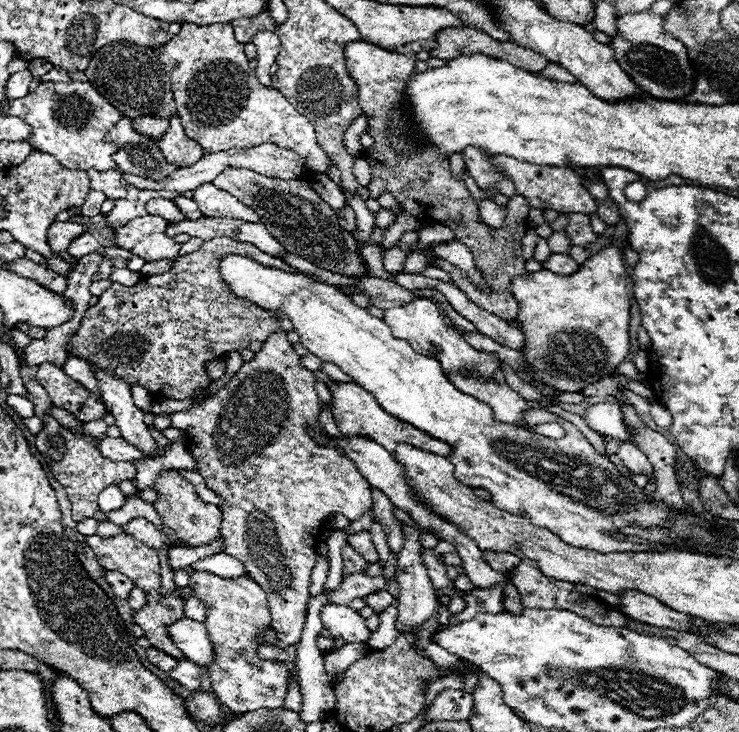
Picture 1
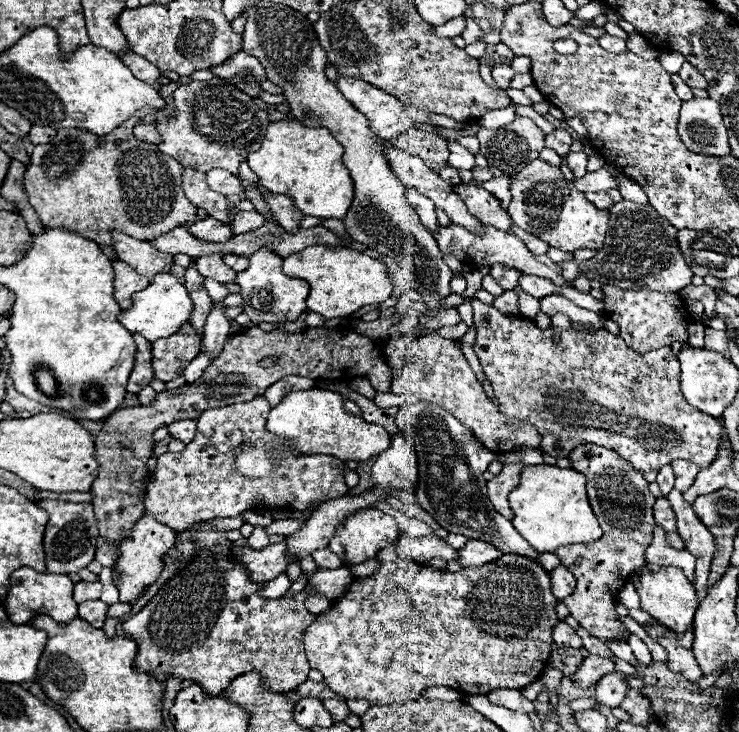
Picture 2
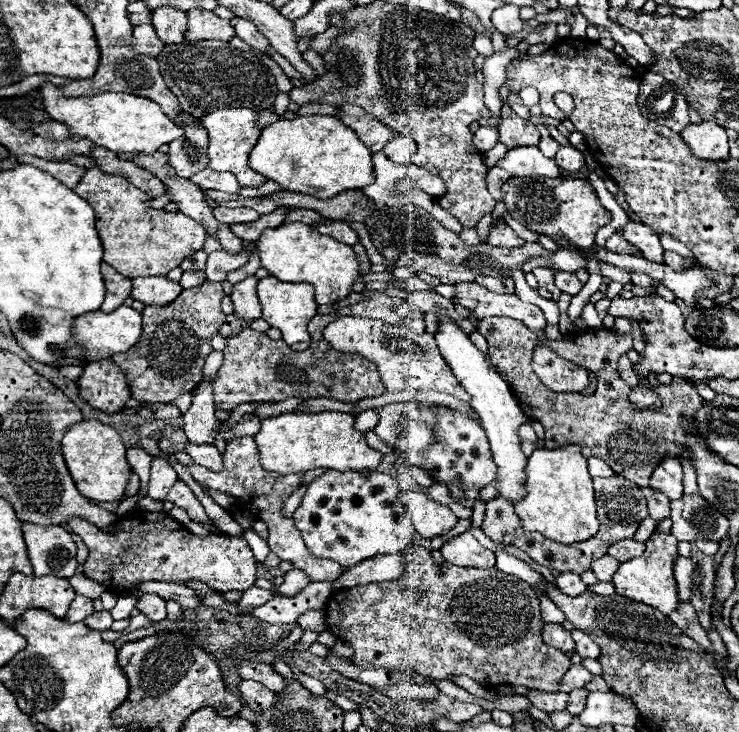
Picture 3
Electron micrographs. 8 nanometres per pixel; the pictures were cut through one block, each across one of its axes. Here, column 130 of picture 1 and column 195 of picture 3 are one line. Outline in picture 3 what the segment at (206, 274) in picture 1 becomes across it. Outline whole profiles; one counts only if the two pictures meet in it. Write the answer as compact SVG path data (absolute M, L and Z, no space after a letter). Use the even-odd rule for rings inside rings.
M204 282L182 290L182 294L168 306L144 308L140 340L128 352L110 358L124 372L132 398L140 402L172 402L202 380L204 360L214 350L210 344L212 336L220 332L226 318L220 310L224 296L220 282Z

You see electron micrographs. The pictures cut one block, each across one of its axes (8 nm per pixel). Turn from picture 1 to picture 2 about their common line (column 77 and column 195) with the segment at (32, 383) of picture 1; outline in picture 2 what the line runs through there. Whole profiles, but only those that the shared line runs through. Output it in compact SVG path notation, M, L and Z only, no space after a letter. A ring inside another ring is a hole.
M264 396L250 402L230 404L226 408L210 408L198 418L198 432L192 442L178 454L158 456L156 472L146 484L146 512L158 522L168 524L176 532L186 530L194 522L212 518L232 518L246 510L284 508L308 510L322 500L338 498L348 492L342 476L344 462L324 454L294 454L278 436L266 432L266 416L272 406ZM222 422L234 422L242 430L242 444L232 452L212 448L212 430Z

